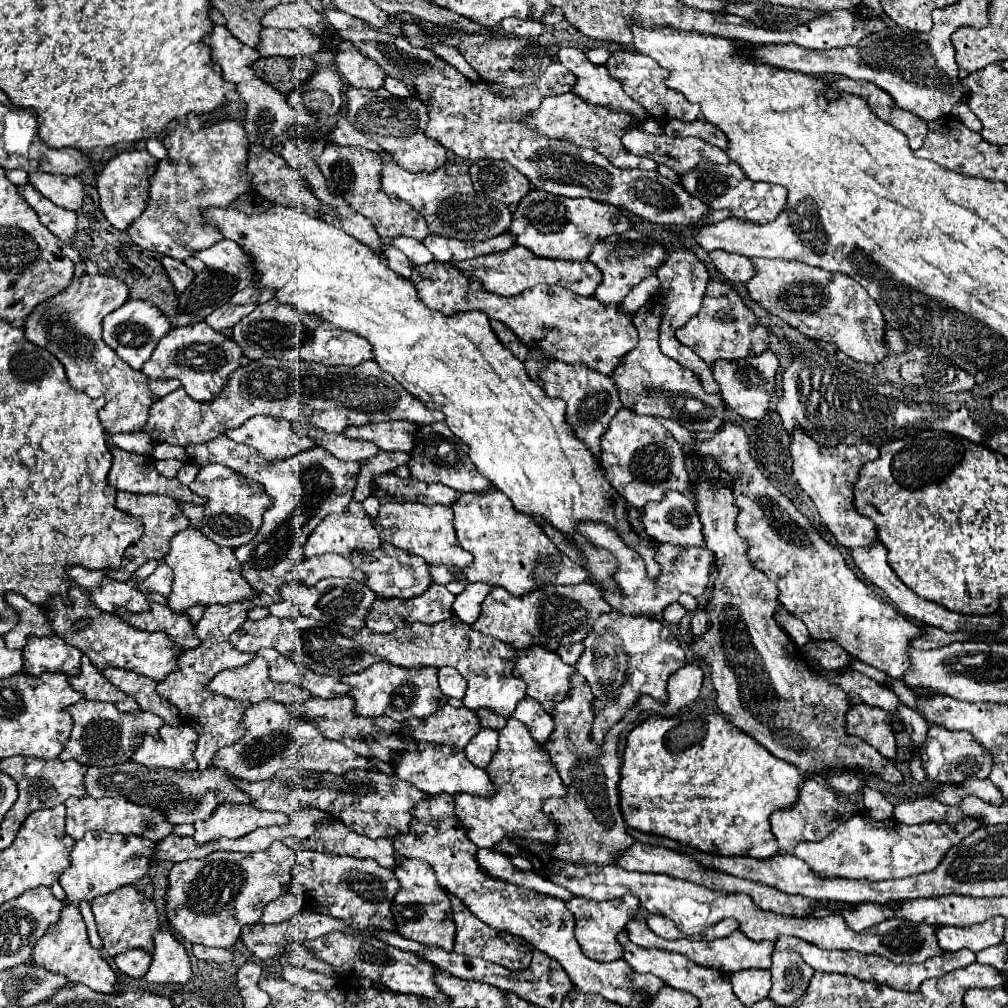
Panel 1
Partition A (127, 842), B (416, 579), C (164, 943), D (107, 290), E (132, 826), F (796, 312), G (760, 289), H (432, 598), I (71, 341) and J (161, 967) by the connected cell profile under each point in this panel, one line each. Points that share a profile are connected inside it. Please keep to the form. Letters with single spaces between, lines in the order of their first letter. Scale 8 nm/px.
A
B
C J
D I
E
F G
H

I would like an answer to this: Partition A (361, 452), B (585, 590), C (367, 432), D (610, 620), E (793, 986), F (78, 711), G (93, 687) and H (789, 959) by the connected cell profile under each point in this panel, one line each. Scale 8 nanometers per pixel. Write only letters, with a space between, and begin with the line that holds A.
A
B
C
D
E H
F
G

